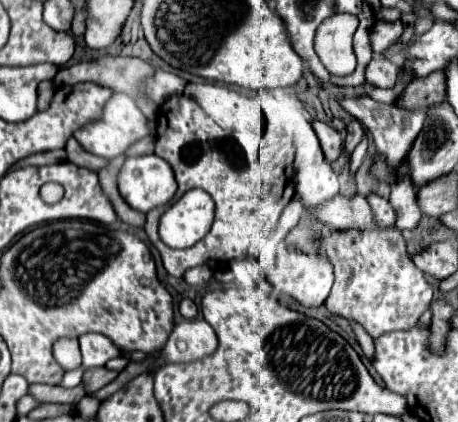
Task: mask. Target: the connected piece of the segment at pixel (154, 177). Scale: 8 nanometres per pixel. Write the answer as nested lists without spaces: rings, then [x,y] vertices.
[[[140,155],[140,157],[128,157],[124,165],[120,167],[116,175],[116,185],[122,195],[122,199],[136,211],[148,213],[160,205],[166,205],[174,193],[176,193],[176,183],[174,183],[174,173],[168,167],[164,159],[158,155]]]

